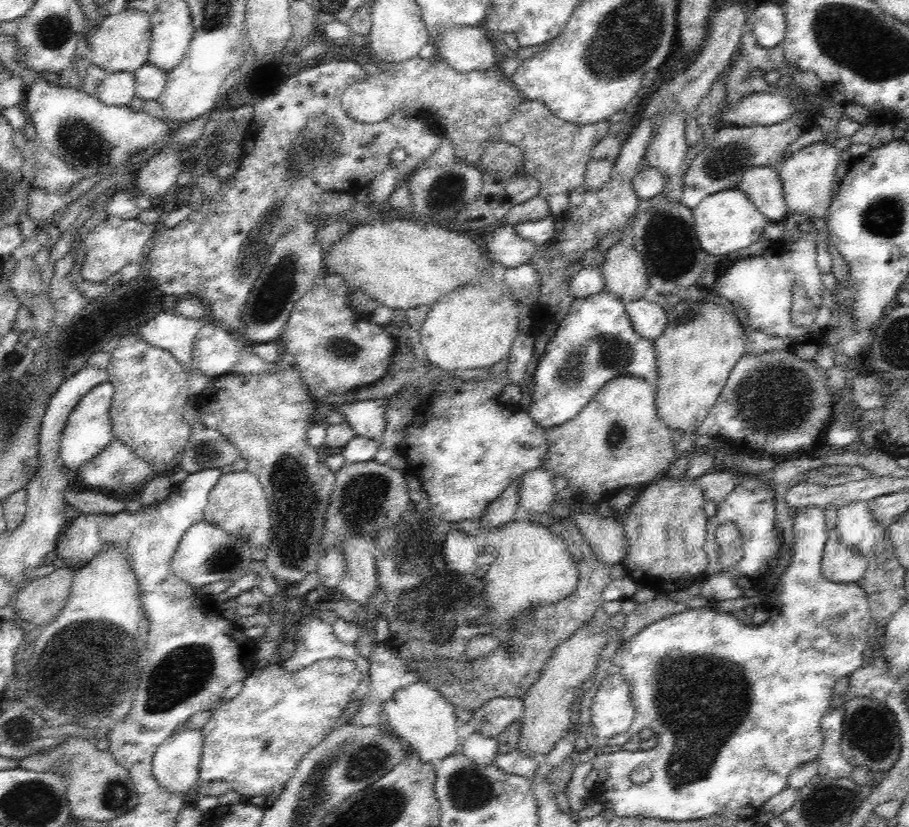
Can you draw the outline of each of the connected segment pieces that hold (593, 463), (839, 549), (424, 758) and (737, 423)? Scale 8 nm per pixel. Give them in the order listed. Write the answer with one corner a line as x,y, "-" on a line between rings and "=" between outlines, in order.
634,376
609,380
572,420
547,428
546,438
548,452
542,467
566,477
568,485
576,488
572,506
584,498
600,500
610,490
650,483
665,475
677,459
672,429
658,417
656,388
=
827,529
827,541
821,564
822,576
826,581
852,585
864,577
868,557
857,554
840,541
835,529
=
417,681
394,692
392,698
383,703
384,725
396,732
400,739
410,744
422,762
439,763
458,751
461,737
458,735
458,720
455,706
427,682
=
790,349
745,355
734,365
718,400
694,433
714,438
717,445
730,444
742,452
742,456
770,459
779,456
784,460
810,457
826,446
827,428
832,424
832,395
826,380
827,375
816,369
814,359
804,360

